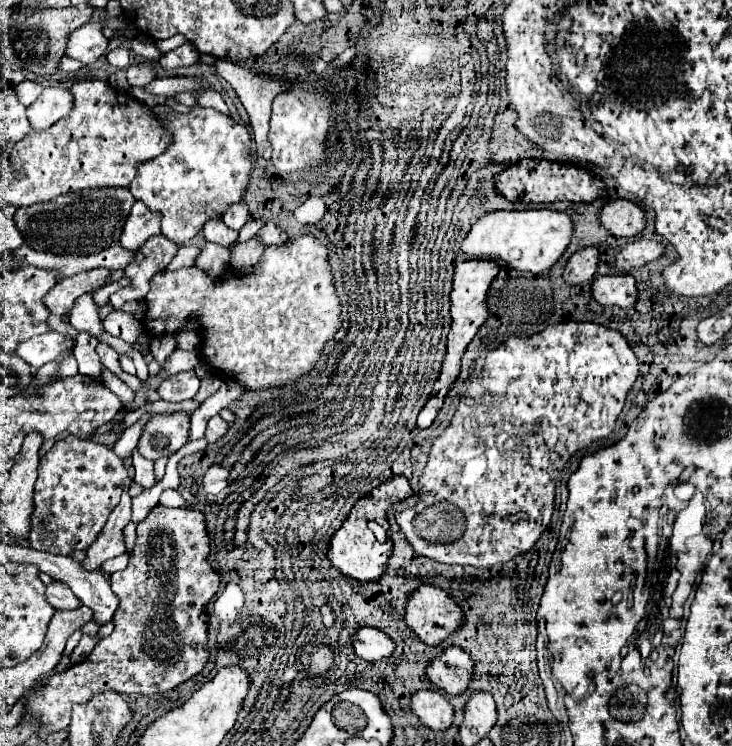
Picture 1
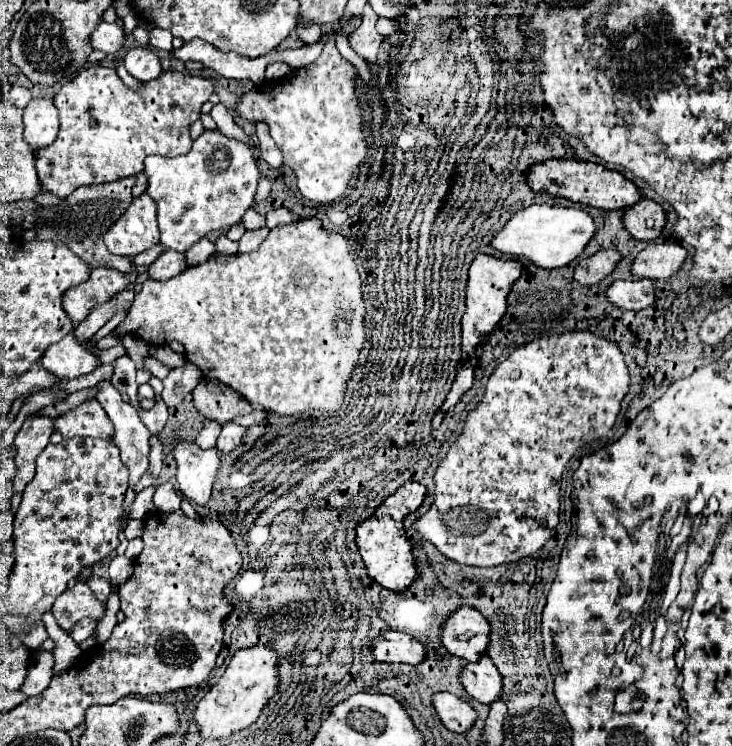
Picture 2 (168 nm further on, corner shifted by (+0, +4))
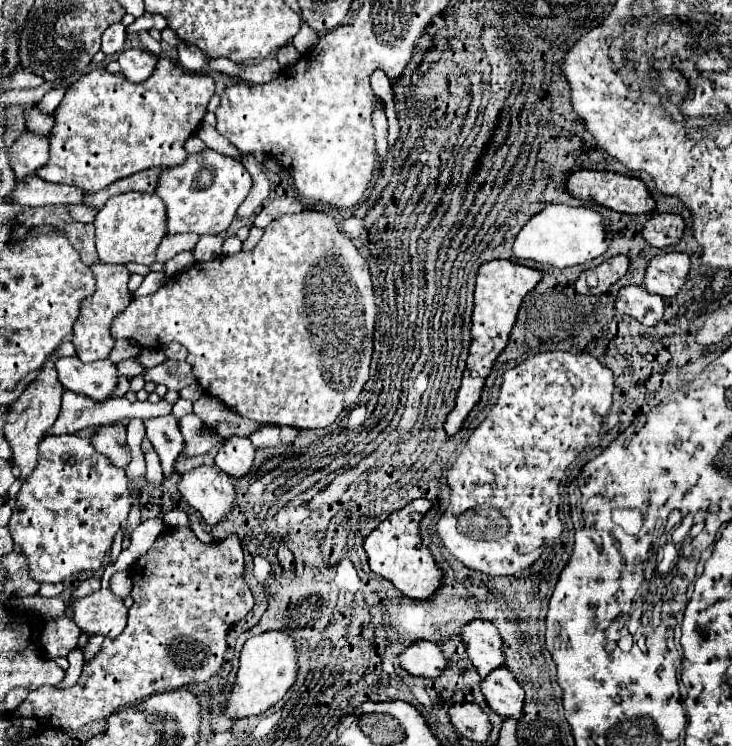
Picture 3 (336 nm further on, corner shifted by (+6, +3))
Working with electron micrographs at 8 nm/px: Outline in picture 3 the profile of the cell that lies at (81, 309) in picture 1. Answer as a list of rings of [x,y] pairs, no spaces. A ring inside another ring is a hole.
[[[161,416],[144,420],[146,436],[154,444],[160,462],[162,462],[163,474],[172,472],[172,464],[178,458],[182,450],[182,434],[178,428],[178,418],[174,416]]]

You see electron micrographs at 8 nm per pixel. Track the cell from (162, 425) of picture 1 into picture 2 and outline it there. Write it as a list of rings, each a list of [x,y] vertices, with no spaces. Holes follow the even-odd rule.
[[[182,441],[176,443],[174,457],[178,463],[176,487],[184,497],[194,501],[194,505],[206,505],[222,463],[218,449],[204,451],[192,441]]]

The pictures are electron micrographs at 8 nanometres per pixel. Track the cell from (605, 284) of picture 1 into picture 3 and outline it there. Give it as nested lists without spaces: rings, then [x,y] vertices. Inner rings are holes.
[[[642,286],[620,288],[614,306],[620,314],[636,318],[644,326],[654,326],[664,314],[664,298],[656,294],[648,294]]]

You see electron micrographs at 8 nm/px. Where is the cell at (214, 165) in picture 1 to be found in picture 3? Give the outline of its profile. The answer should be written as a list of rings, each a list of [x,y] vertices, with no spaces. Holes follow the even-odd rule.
[[[212,148],[188,154],[184,164],[164,168],[156,184],[156,194],[166,206],[166,234],[172,236],[192,232],[202,236],[224,232],[232,224],[236,210],[248,196],[250,188],[250,174],[232,156],[220,154]]]

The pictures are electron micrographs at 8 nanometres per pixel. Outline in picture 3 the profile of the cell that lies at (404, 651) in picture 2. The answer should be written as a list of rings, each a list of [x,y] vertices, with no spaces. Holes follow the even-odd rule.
[[[416,640],[398,656],[398,660],[406,672],[410,672],[412,676],[424,676],[424,678],[440,676],[444,666],[448,664],[442,650],[428,640]]]

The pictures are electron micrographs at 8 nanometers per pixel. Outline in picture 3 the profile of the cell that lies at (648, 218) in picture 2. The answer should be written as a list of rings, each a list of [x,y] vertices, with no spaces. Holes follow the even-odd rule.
[[[652,212],[642,228],[642,238],[656,248],[666,248],[674,246],[682,238],[682,232],[684,232],[682,216]]]

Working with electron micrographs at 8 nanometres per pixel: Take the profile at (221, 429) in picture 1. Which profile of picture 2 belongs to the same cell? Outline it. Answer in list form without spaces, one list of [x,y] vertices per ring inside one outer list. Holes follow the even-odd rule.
[[[226,423],[222,427],[222,433],[218,437],[218,445],[216,449],[222,453],[222,455],[228,455],[232,453],[238,445],[244,443],[244,437],[246,437],[246,427],[240,427],[236,423]]]

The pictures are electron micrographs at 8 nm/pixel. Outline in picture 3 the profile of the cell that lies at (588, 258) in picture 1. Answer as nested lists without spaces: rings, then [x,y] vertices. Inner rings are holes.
[[[624,254],[612,256],[602,264],[584,270],[576,280],[576,290],[580,294],[594,294],[594,296],[604,294],[616,280],[624,276],[626,270],[628,270],[628,256]]]

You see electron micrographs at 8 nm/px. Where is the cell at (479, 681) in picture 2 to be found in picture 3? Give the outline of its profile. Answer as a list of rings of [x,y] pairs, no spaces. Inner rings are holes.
[[[496,668],[480,682],[480,690],[486,698],[486,704],[500,716],[518,718],[524,704],[524,690],[512,678],[510,670]]]

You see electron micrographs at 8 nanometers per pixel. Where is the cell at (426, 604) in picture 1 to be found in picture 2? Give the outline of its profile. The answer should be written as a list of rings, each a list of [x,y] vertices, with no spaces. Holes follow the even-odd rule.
[[[464,605],[442,625],[442,643],[452,655],[478,661],[490,645],[490,623],[480,611]]]

